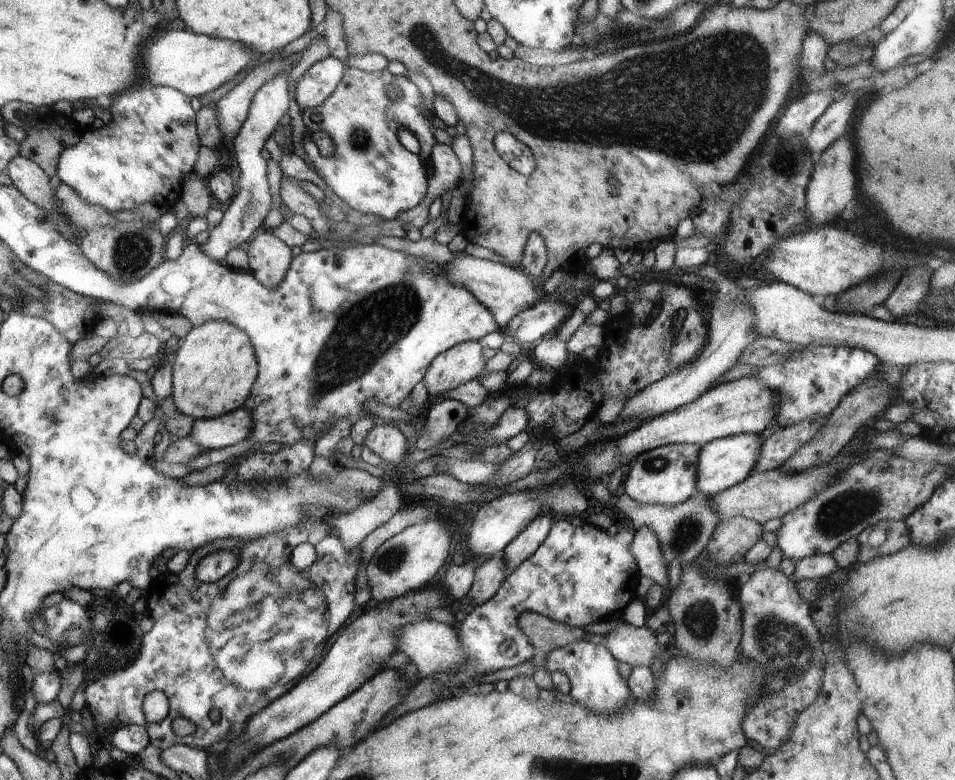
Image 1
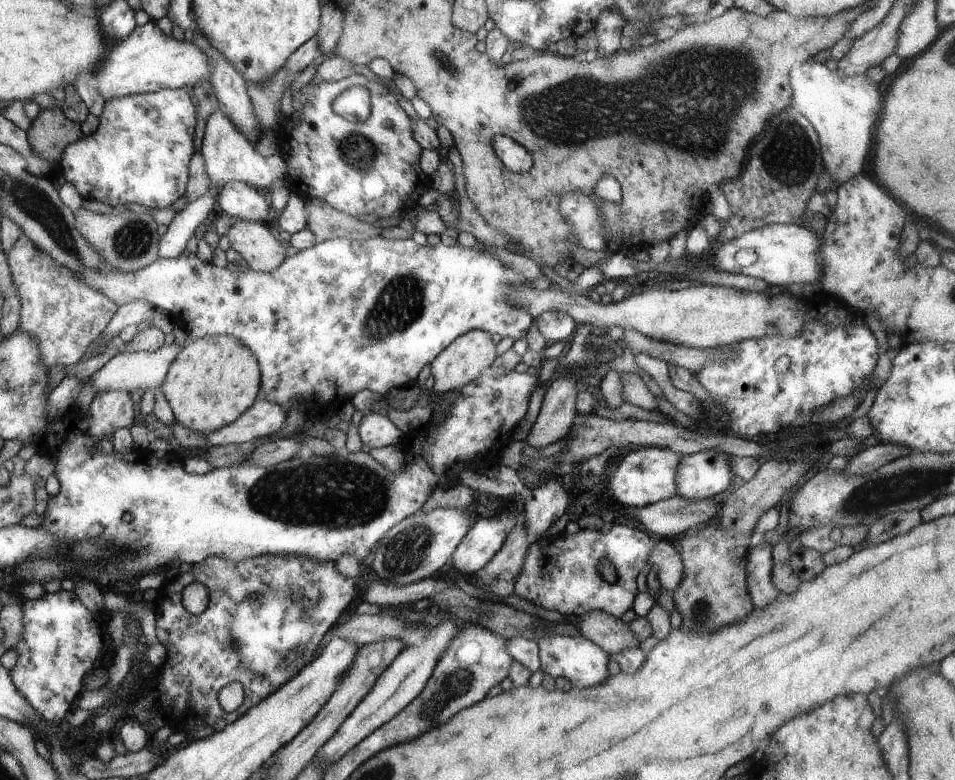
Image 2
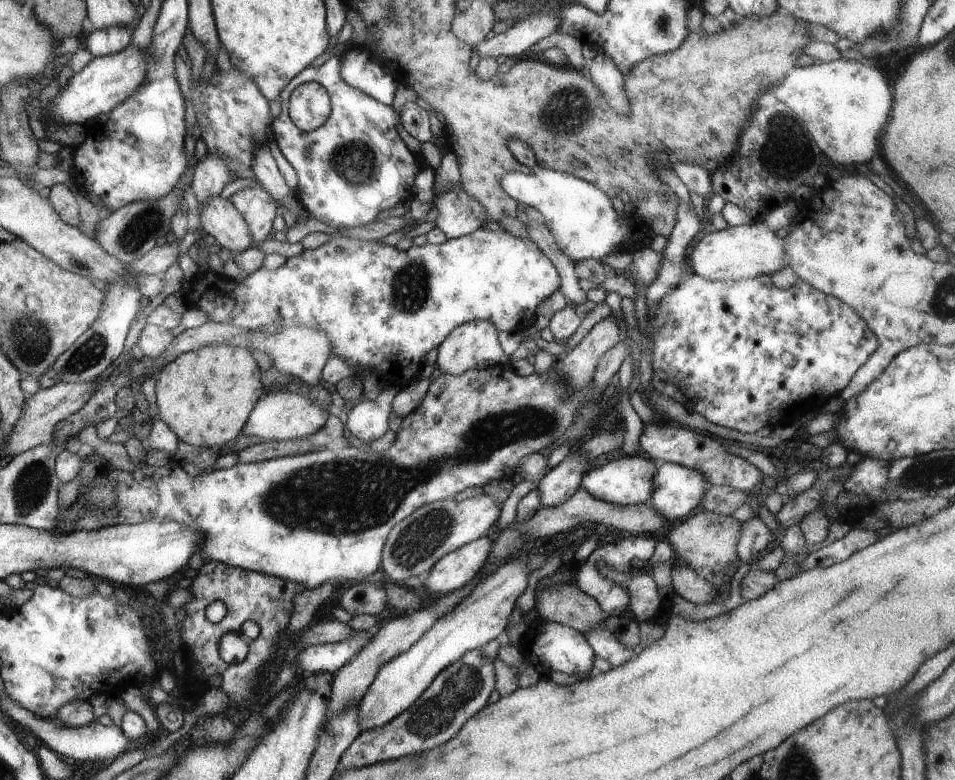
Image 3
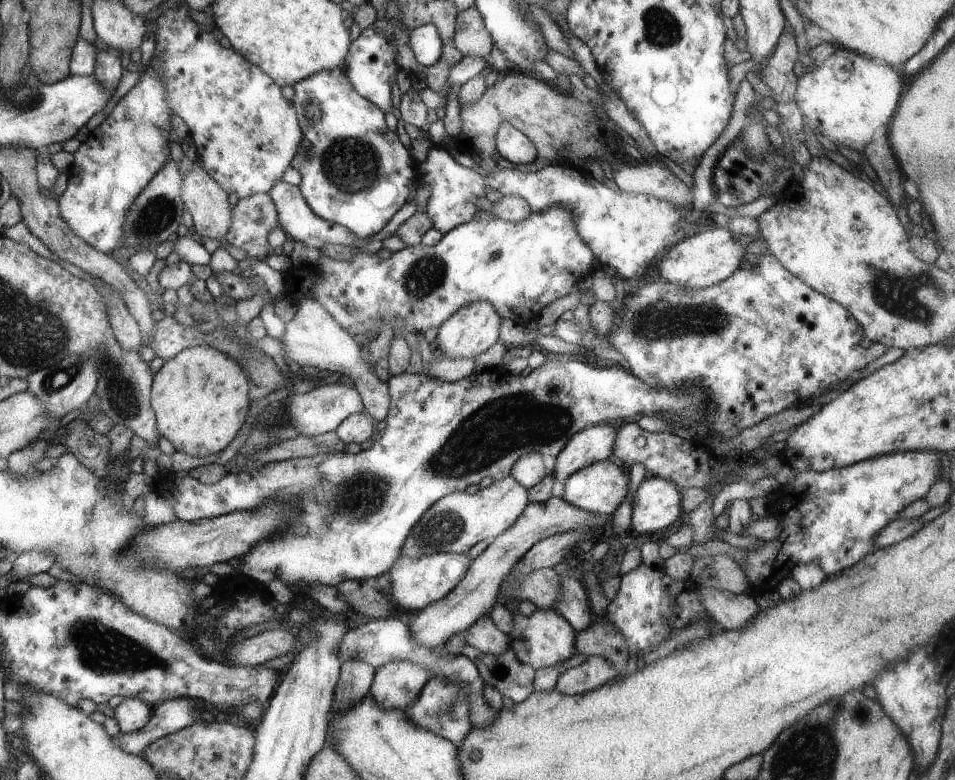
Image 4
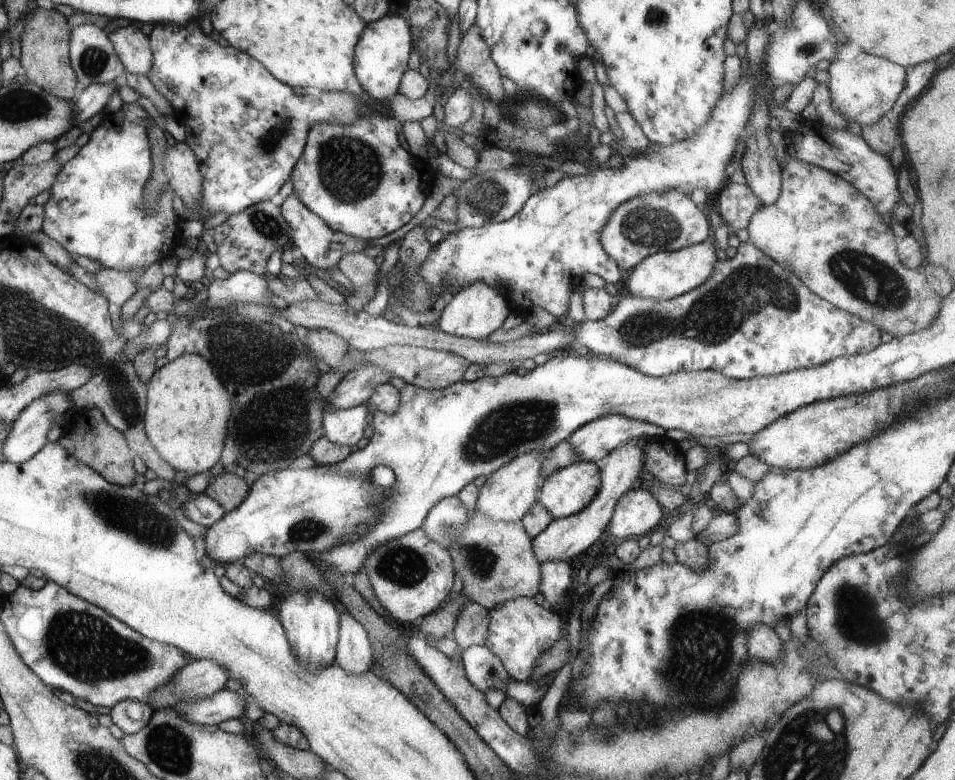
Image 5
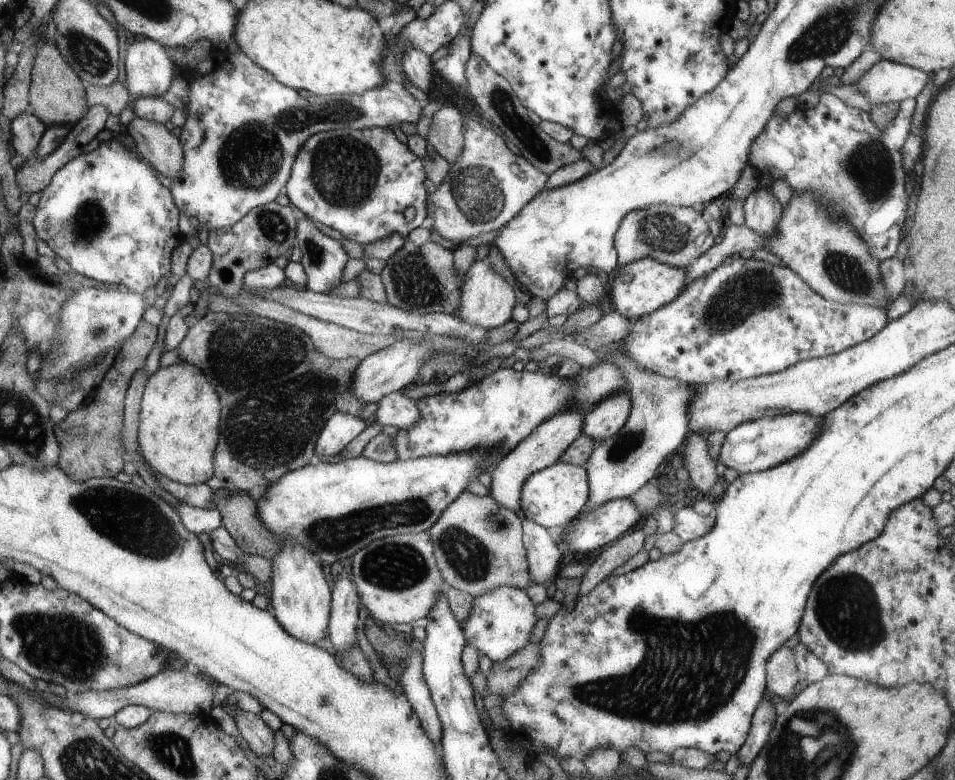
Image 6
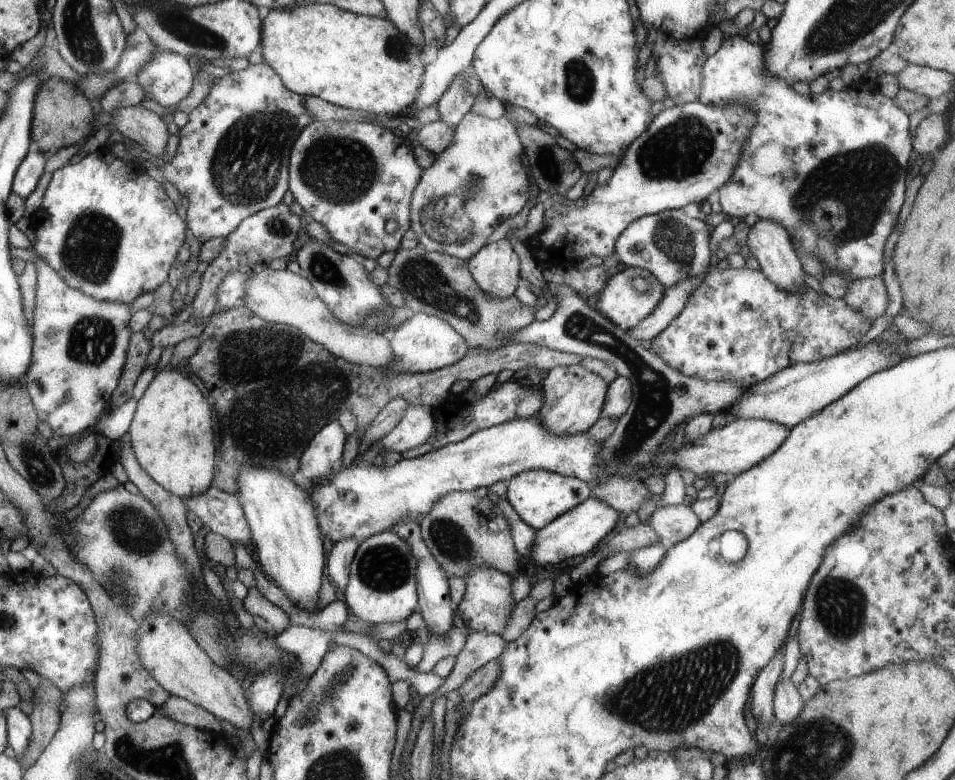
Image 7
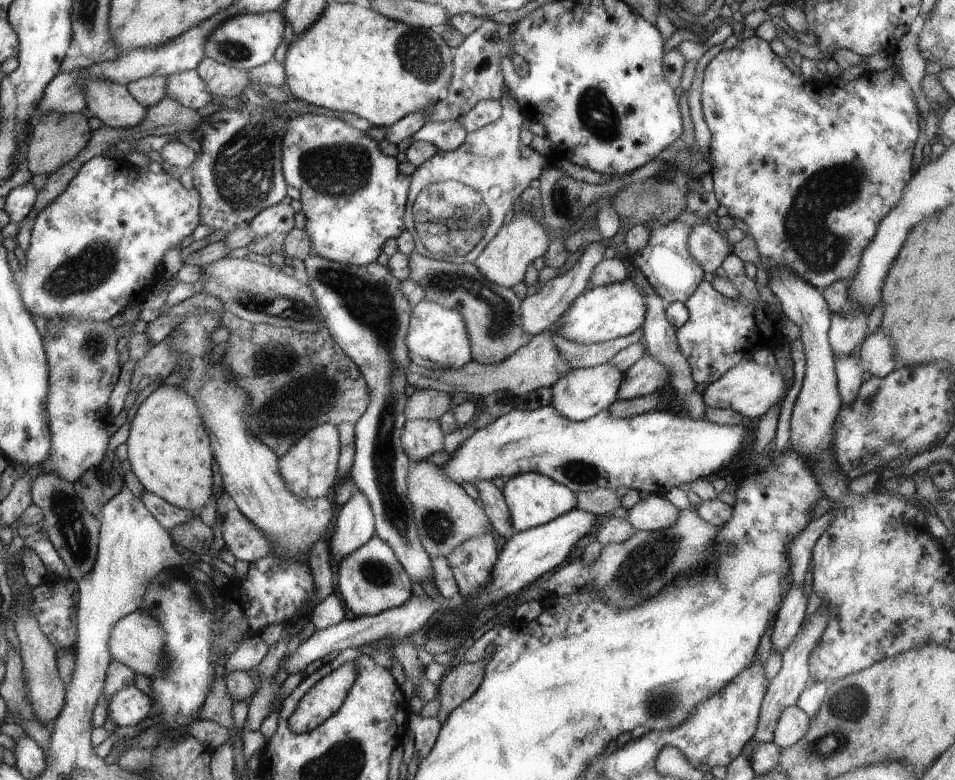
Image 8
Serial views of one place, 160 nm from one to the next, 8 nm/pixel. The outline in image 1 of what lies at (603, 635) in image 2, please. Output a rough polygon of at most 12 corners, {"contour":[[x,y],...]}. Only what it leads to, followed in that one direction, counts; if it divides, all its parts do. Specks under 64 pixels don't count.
{"contour":[[618,619],[603,637],[612,656],[650,667],[660,655],[657,635]]}

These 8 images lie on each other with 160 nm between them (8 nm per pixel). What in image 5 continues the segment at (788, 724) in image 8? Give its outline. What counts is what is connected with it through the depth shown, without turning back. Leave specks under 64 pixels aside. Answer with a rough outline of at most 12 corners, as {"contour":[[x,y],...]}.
{"contour":[[752,624],[748,652],[776,662],[784,642],[772,627]]}

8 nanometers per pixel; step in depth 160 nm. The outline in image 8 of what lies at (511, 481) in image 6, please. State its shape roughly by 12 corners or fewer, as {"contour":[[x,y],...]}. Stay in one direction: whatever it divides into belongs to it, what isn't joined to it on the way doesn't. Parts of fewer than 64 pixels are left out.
{"contour":[[612,364],[572,369],[551,406],[573,422],[609,409],[624,380]]}

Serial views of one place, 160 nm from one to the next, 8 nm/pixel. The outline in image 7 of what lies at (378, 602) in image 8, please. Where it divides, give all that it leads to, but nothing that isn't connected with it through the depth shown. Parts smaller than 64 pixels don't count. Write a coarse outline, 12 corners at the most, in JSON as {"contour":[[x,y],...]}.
{"contour":[[394,531],[361,541],[344,592],[374,625],[416,610],[419,560]]}

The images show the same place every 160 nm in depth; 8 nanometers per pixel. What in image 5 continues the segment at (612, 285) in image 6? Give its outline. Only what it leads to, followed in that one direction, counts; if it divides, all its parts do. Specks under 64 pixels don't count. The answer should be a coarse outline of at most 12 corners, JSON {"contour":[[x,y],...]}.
{"contour":[[709,240],[657,252],[637,263],[620,288],[671,299],[715,270]]}

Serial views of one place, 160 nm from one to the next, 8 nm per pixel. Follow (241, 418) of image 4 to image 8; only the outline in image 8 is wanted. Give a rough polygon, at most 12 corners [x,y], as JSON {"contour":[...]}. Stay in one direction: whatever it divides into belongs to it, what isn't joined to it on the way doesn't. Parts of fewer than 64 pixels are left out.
{"contour":[[164,384],[138,408],[128,462],[145,491],[195,512],[214,458],[196,402]]}

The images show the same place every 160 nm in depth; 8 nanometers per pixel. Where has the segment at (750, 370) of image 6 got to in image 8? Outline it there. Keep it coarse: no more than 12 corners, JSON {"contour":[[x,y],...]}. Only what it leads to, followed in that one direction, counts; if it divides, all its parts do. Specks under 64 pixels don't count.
{"contour":[[706,280],[675,328],[699,388],[789,321],[761,299],[726,298]]}

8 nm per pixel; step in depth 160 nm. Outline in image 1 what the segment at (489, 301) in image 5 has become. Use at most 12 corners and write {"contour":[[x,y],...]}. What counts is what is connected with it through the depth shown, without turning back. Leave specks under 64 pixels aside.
{"contour":[[478,341],[458,343],[431,363],[431,400],[478,378],[486,360]]}

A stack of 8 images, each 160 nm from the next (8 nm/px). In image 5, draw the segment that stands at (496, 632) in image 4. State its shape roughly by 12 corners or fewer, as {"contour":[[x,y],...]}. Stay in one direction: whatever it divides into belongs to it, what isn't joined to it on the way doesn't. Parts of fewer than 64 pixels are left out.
{"contour":[[468,601],[451,637],[465,649],[484,645],[490,611]]}

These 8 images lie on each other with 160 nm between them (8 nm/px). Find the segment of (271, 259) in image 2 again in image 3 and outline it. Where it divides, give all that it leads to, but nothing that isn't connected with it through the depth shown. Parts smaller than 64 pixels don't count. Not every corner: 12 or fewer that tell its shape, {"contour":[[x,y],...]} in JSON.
{"contour":[[220,194],[200,210],[204,233],[221,248],[251,248],[252,235],[235,205]]}

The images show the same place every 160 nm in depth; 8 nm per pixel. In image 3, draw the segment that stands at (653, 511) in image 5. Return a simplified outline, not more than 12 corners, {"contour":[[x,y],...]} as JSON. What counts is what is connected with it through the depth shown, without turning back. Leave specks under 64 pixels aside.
{"contour":[[658,464],[648,500],[671,524],[689,516],[711,484],[696,468]]}

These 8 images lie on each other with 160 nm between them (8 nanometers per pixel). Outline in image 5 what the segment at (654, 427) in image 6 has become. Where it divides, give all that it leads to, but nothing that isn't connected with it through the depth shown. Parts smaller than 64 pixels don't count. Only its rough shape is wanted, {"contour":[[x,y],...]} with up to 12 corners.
{"contour":[[644,440],[596,462],[601,485],[576,514],[533,538],[540,563],[570,560],[603,536],[620,497],[639,483]]}

